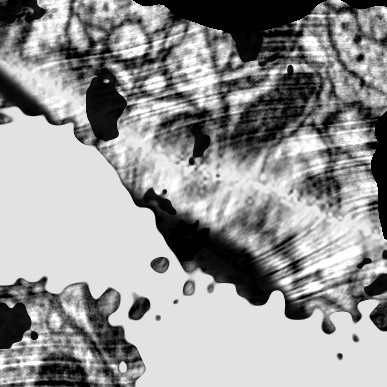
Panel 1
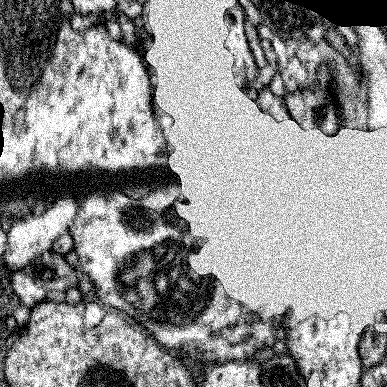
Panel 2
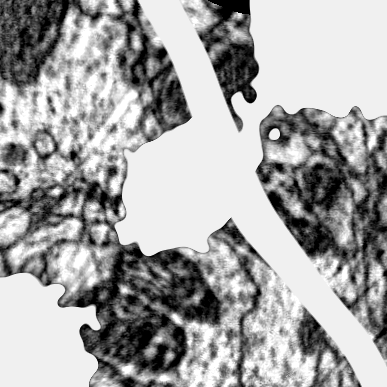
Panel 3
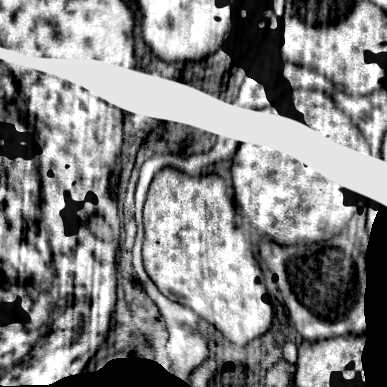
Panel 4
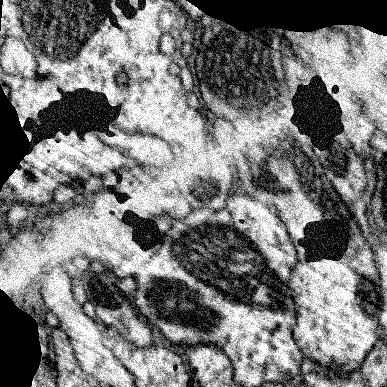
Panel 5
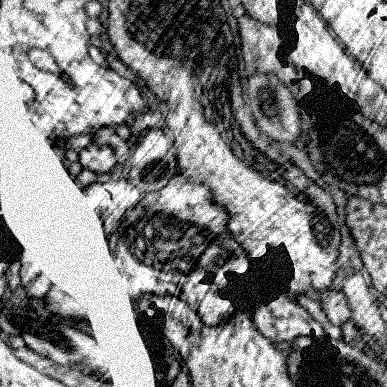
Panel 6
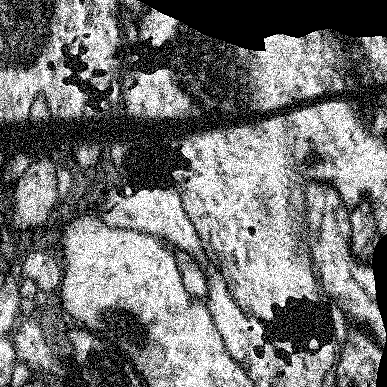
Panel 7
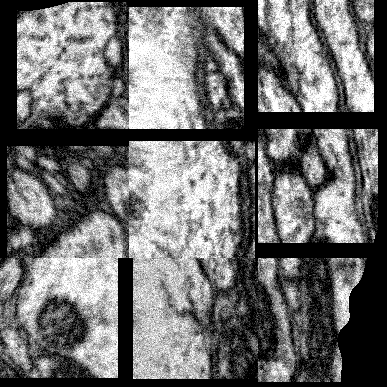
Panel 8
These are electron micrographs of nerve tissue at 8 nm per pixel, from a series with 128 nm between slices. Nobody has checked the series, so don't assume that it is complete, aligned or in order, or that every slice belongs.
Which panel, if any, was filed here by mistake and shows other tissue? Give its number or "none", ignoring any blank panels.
4

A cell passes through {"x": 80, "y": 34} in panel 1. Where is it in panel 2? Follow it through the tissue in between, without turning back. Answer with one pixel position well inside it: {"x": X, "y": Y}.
{"x": 129, "y": 29}

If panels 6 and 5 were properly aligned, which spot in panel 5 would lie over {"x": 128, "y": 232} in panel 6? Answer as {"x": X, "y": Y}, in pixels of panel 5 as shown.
{"x": 189, "y": 245}

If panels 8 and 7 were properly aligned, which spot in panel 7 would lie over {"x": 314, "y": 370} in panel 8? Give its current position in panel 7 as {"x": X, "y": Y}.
{"x": 348, "y": 362}

